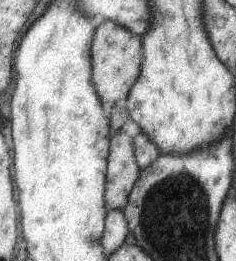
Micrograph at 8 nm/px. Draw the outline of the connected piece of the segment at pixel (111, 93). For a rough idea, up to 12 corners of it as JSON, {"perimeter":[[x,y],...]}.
{"perimeter":[[96,23],[90,82],[102,104],[128,95],[141,36]]}

